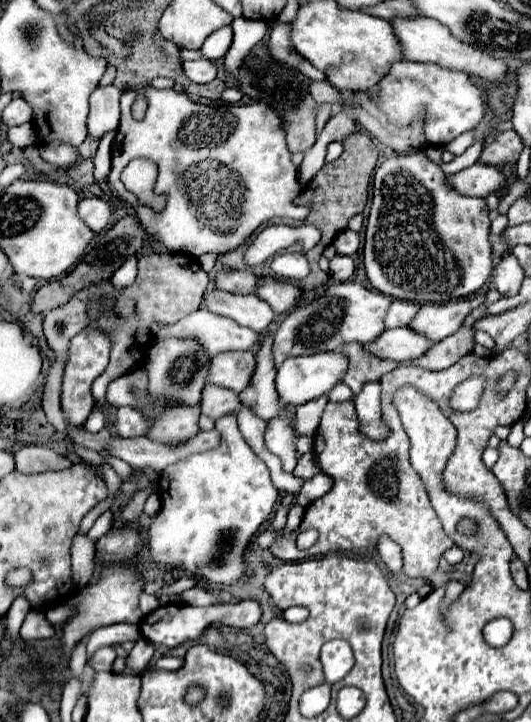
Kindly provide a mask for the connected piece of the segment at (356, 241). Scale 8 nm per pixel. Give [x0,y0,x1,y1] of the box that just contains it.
[334,229,360,255]

